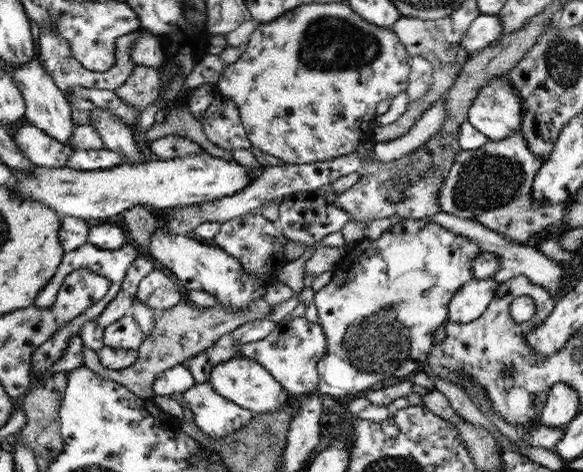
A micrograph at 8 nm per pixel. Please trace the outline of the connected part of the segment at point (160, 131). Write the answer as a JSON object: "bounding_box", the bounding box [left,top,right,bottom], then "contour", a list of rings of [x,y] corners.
{"bounding_box":[143,107,237,163],"contour":[[[177,107],[177,109],[169,111],[165,121],[155,123],[151,129],[147,130],[143,138],[147,143],[151,143],[153,140],[170,135],[183,136],[183,138],[199,144],[200,148],[213,155],[213,157],[225,159],[230,163],[237,163],[229,150],[219,148],[207,139],[201,126],[201,121],[195,119],[186,107]]]}

